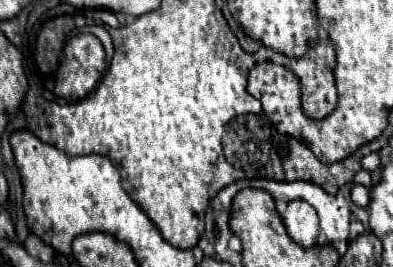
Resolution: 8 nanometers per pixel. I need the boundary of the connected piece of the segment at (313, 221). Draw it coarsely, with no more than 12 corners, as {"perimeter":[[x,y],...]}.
{"perimeter":[[305,200],[287,204],[283,222],[305,248],[315,246],[319,216]]}

